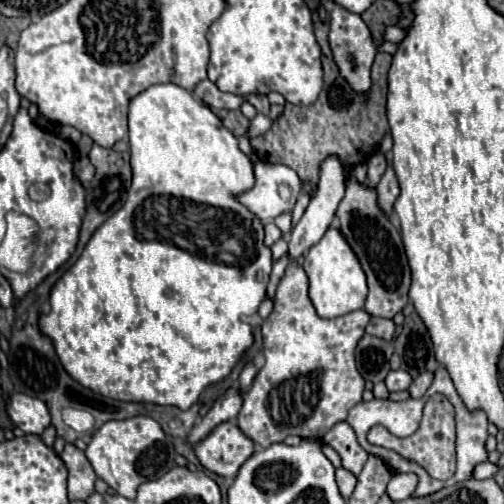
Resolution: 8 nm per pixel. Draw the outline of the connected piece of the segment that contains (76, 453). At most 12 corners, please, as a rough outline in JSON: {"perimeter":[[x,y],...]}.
{"perimeter":[[73,443],[61,453],[69,473],[69,501],[85,501],[97,479],[91,463]]}

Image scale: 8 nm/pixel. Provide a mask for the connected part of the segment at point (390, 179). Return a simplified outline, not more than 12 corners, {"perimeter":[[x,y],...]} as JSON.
{"perimeter":[[393,167],[377,183],[379,207],[391,215],[399,195]]}

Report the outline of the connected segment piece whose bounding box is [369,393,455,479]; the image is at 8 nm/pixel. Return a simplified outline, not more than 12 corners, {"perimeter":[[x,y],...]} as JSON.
{"perimeter":[[439,393],[409,437],[385,427],[373,445],[421,463],[435,479],[455,473],[455,411]]}

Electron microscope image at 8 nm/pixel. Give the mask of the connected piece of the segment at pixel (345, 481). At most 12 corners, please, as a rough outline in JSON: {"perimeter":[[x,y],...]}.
{"perimeter":[[337,469],[337,485],[345,499],[353,493],[355,479],[353,473]]}

